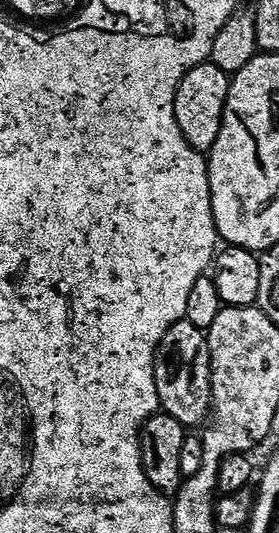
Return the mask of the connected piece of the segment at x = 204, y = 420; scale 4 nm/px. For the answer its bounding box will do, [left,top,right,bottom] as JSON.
[155,321,213,429]

